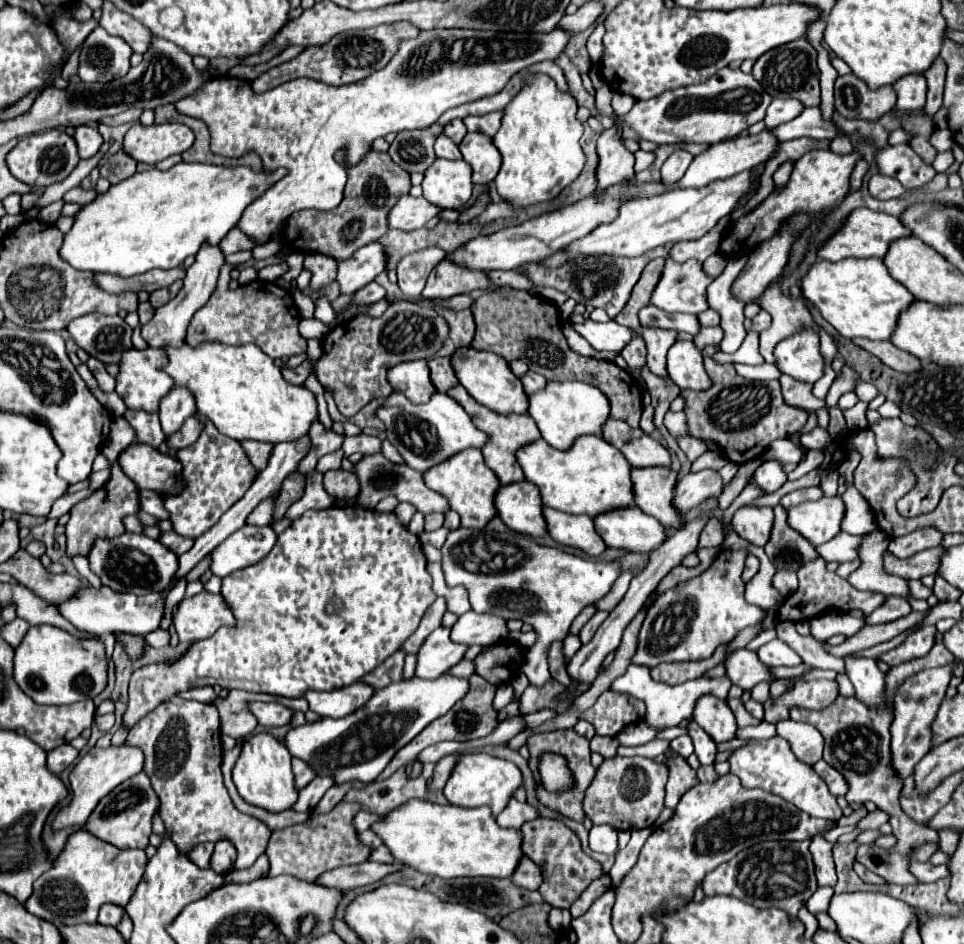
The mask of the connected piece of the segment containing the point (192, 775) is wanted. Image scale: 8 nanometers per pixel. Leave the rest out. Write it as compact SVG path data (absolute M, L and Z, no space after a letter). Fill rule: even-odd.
M174 696L138 720L126 742L140 746L146 754L144 772L150 776L152 788L160 798L160 818L180 854L188 854L202 842L228 838L238 848L234 870L242 870L250 868L266 852L272 832L262 820L238 812L222 782L220 718L214 704Z

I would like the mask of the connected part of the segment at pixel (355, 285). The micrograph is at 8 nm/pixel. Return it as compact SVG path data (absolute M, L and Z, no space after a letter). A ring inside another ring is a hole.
M376 242L356 250L356 254L352 254L348 260L338 260L336 282L340 286L340 294L354 294L370 284L380 272L384 272L384 264L384 248Z

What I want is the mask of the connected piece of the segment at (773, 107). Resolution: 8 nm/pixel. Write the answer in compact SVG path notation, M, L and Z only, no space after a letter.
M776 98L776 100L768 106L768 110L766 110L766 118L764 118L766 128L776 128L776 126L780 126L780 124L784 124L784 122L794 120L796 116L802 114L802 110L804 110L804 106L802 106L802 102L798 102L796 98L786 98L786 100Z

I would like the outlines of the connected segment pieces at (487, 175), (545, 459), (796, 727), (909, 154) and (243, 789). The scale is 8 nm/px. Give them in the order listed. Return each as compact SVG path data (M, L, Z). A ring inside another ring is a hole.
M468 132L460 144L464 160L472 166L474 184L490 184L502 164L498 148L492 144L492 138L482 132Z
M586 434L582 438L576 438L576 442L568 450L556 450L546 440L540 438L540 440L534 440L532 446L522 446L520 450L516 450L516 460L524 472L524 478L538 486L542 504L550 506L554 510L568 512L568 514L588 514L594 518L596 514L602 514L612 508L634 506L632 480L630 480L632 466L620 454L620 450L616 450L612 444L604 442L604 438L600 438L600 436Z
M788 720L788 722L778 722L776 728L778 728L778 734L790 742L792 752L796 754L798 760L812 766L822 758L824 738L814 726Z
M898 144L898 146L888 146L878 152L878 168L880 174L898 178L904 188L920 188L928 184L934 176L936 170L926 164L910 144Z
M254 734L246 744L244 750L234 766L234 784L240 796L258 808L268 812L286 812L296 804L298 790L294 786L294 772L292 772L292 754L284 744L280 744L270 734Z

